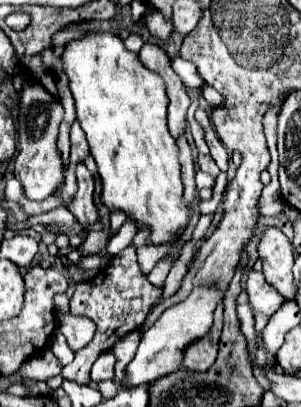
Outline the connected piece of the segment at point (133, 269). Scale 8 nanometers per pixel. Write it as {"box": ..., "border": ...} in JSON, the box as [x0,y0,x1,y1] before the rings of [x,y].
{"box":[63,246,163,384],"border":[[[127,246],[123,252],[113,256],[95,278],[77,284],[73,296],[71,296],[71,312],[79,316],[87,316],[97,324],[97,332],[93,340],[75,352],[75,360],[69,366],[63,366],[63,378],[89,384],[89,370],[93,362],[99,358],[101,352],[107,352],[121,334],[127,334],[131,330],[141,328],[145,314],[151,310],[151,304],[159,300],[163,294],[161,286],[153,286],[147,276],[141,272],[141,266],[137,262],[137,250],[135,246]]]}

